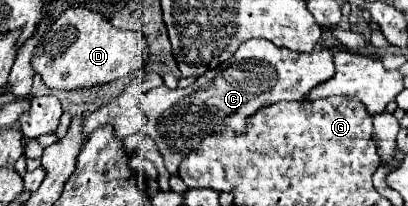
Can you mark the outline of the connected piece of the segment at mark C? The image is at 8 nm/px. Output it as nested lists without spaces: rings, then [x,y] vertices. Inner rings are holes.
[[[250,39],[250,41],[242,43],[242,47],[236,51],[236,59],[224,61],[216,69],[206,71],[192,85],[188,85],[184,89],[168,89],[164,85],[150,89],[142,99],[142,109],[148,117],[148,123],[142,127],[142,133],[152,137],[160,155],[164,157],[164,165],[166,165],[168,173],[176,175],[182,159],[190,151],[198,149],[202,139],[206,139],[210,135],[218,135],[224,129],[232,129],[236,135],[242,135],[246,131],[250,117],[258,109],[268,107],[278,101],[304,101],[306,93],[312,87],[316,87],[318,83],[322,83],[322,79],[328,79],[332,73],[334,73],[334,63],[332,63],[332,53],[328,49],[314,51],[314,53],[296,53],[290,49],[276,47],[274,43],[270,43],[266,39]]]

